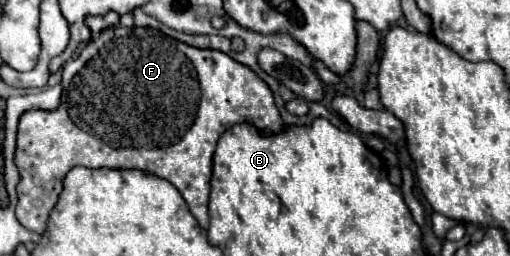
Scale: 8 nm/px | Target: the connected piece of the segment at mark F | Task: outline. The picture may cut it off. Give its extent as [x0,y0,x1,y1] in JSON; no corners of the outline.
[16,28,284,234]

